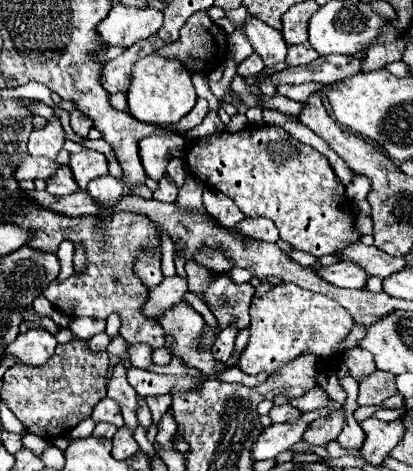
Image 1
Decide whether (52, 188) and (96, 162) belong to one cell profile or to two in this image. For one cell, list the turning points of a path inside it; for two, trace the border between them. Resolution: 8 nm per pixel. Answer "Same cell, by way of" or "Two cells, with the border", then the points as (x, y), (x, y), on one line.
Two cells, with the border (68, 165), (72, 172), (72, 179), (75, 179), (75, 182), (77, 183), (77, 186), (79, 186), (80, 189)

